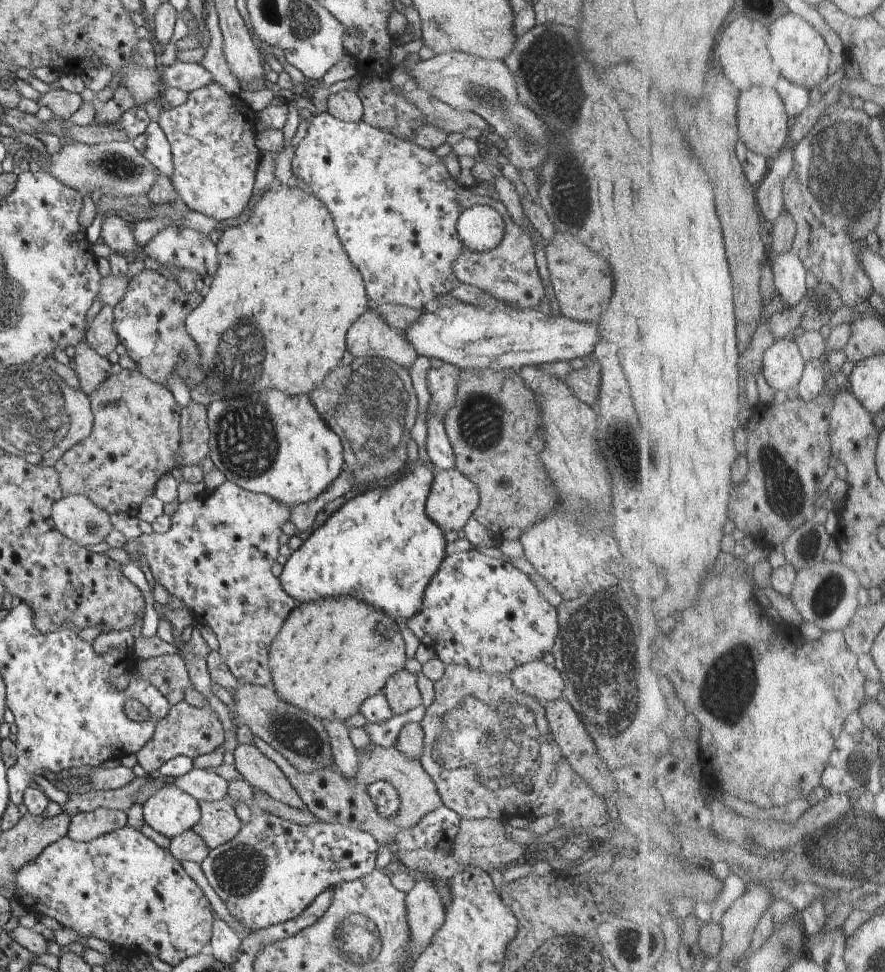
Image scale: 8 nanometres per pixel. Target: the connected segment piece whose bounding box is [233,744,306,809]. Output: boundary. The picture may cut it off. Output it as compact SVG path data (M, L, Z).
M256 745L237 746L233 755L235 768L252 787L264 791L288 806L297 809L306 808L304 801L281 768L272 759L262 754Z

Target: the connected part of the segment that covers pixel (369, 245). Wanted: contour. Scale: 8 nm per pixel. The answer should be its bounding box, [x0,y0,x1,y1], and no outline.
[291,113,466,310]

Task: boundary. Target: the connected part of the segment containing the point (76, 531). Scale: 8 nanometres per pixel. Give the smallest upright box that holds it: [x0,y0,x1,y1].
[51,495,114,547]

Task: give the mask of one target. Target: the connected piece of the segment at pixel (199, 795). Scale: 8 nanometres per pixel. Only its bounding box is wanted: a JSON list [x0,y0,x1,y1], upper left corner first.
[168,769,229,802]

